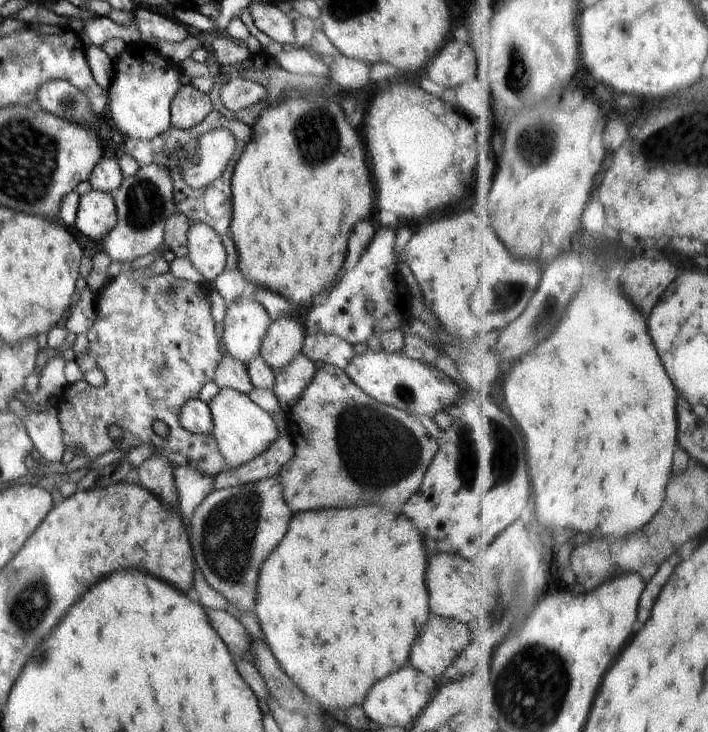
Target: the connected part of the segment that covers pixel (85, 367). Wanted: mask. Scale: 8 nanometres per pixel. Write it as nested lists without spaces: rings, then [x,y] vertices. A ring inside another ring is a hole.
[[[123,268],[120,274],[106,282],[96,295],[96,318],[87,334],[88,352],[78,356],[75,361],[82,374],[96,368],[100,370],[104,374],[105,382],[100,387],[94,387],[86,379],[82,379],[70,384],[68,389],[59,395],[58,422],[62,428],[64,450],[73,449],[73,456],[98,458],[112,450],[128,452],[136,446],[150,444],[156,451],[154,455],[166,458],[172,466],[190,466],[214,478],[226,469],[226,462],[220,456],[214,436],[188,432],[180,426],[180,411],[184,402],[199,398],[202,386],[214,380],[214,370],[224,356],[224,349],[220,347],[219,326],[212,318],[208,289],[199,283],[175,278],[170,271],[156,276],[144,276],[142,269]],[[170,290],[174,291],[176,296],[168,297],[167,292]],[[96,406],[102,418],[100,422],[104,422],[104,426],[116,424],[124,432],[124,438],[112,440],[110,436],[106,436],[108,428],[96,428]],[[157,420],[168,426],[170,432],[166,438],[154,431],[153,424]]]

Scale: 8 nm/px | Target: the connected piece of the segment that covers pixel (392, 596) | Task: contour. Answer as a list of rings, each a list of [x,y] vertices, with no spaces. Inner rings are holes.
[[[366,506],[366,508],[328,508],[318,512],[302,512],[293,514],[290,520],[288,534],[278,546],[278,552],[272,554],[272,558],[264,560],[258,582],[256,582],[256,614],[258,624],[264,634],[264,642],[270,649],[272,656],[278,661],[284,674],[302,690],[306,698],[310,698],[315,706],[322,712],[332,710],[348,710],[354,706],[362,706],[372,684],[376,680],[398,672],[409,662],[412,644],[419,635],[420,629],[428,622],[431,608],[428,606],[428,588],[426,588],[426,564],[430,551],[424,546],[423,536],[416,530],[416,526],[406,516],[396,516],[394,512],[388,512],[380,506]]]

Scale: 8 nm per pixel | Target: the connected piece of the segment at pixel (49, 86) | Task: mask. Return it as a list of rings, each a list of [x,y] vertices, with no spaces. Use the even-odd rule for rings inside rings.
[[[66,81],[44,82],[36,92],[36,101],[44,112],[54,114],[62,120],[76,122],[84,128],[99,127],[98,117],[90,110],[86,94]]]

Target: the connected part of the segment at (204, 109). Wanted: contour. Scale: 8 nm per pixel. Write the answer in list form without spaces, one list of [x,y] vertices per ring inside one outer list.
[[[182,85],[170,106],[172,127],[187,131],[202,122],[212,111],[208,93],[201,92],[192,85]]]

